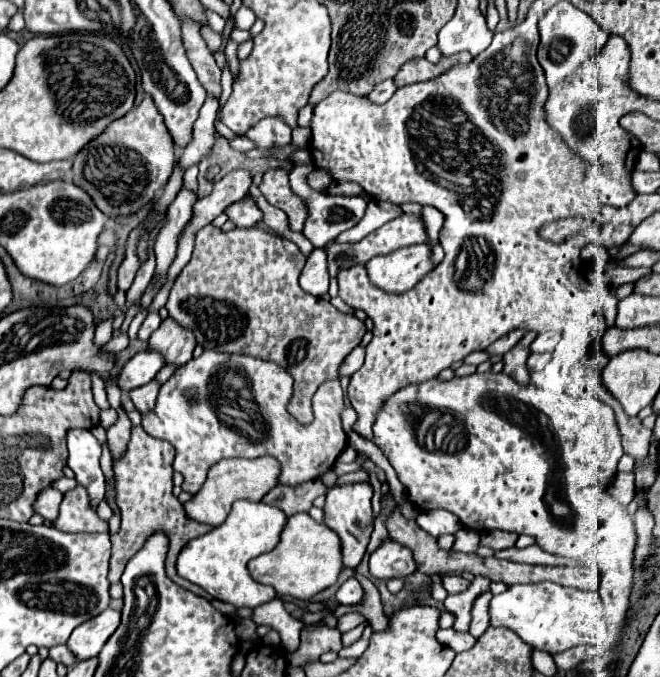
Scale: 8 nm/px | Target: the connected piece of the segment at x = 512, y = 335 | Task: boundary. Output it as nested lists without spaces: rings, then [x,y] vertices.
[[[523,328],[505,334],[503,338],[499,338],[495,344],[491,344],[491,346],[487,348],[487,354],[505,354],[505,352],[509,352],[525,334],[527,334],[527,330],[523,330]]]

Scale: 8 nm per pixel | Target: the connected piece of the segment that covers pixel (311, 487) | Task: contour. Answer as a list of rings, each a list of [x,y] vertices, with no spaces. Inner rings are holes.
[[[309,480],[297,486],[275,486],[263,502],[281,508],[287,516],[293,516],[297,512],[307,512],[313,504],[313,500],[327,492],[327,486],[321,480]]]

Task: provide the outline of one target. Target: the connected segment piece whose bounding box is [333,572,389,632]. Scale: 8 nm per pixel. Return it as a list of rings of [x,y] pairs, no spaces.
[[[355,572],[355,578],[365,590],[365,598],[359,606],[339,605],[333,612],[335,618],[341,617],[347,612],[359,612],[370,622],[374,632],[380,632],[388,627],[389,619],[383,613],[380,593],[377,587],[366,577]]]

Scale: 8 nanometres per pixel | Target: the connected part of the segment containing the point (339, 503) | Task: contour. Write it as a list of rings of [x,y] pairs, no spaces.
[[[359,482],[359,484],[341,484],[341,486],[333,486],[327,492],[325,498],[325,524],[337,532],[337,536],[341,538],[341,552],[343,552],[343,564],[345,568],[357,568],[359,562],[363,560],[363,554],[367,550],[369,544],[369,536],[373,532],[373,514],[371,514],[371,496],[373,496],[373,488],[367,482]]]

